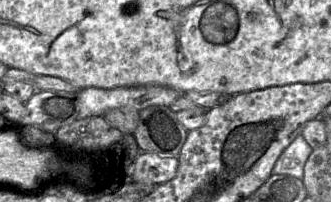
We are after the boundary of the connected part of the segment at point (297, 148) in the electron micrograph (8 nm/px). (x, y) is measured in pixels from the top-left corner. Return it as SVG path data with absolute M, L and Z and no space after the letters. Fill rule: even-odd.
M299 134L279 156L272 169L272 174L290 175L303 180L304 166L312 150Z

